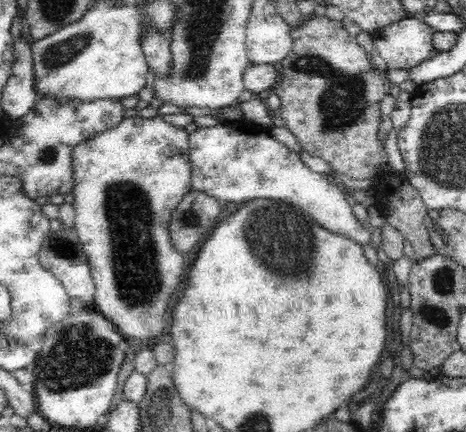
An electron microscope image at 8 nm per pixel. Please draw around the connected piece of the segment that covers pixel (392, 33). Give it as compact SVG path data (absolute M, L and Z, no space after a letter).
M408 17L373 34L376 52L390 69L411 69L434 55L434 33L420 19Z

